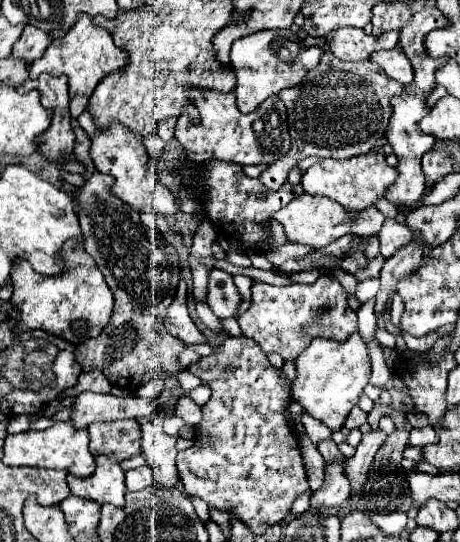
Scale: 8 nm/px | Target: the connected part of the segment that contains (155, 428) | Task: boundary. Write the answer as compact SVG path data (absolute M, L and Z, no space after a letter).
M163 410L151 422L141 425L141 447L146 463L155 476L155 486L171 490L177 486L177 466L175 466L175 438L163 432L163 420L167 412Z

